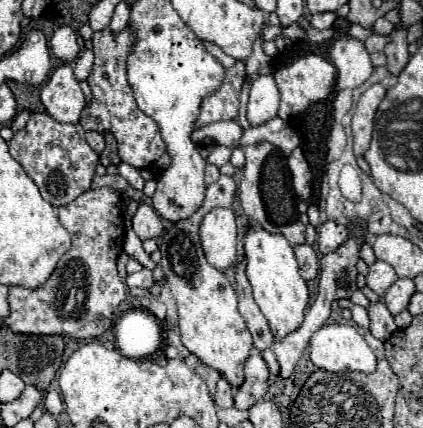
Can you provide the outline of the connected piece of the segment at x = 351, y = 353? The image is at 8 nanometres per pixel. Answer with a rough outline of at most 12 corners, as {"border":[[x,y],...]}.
{"border":[[350,323],[320,327],[310,359],[330,373],[372,373],[374,351]]}

